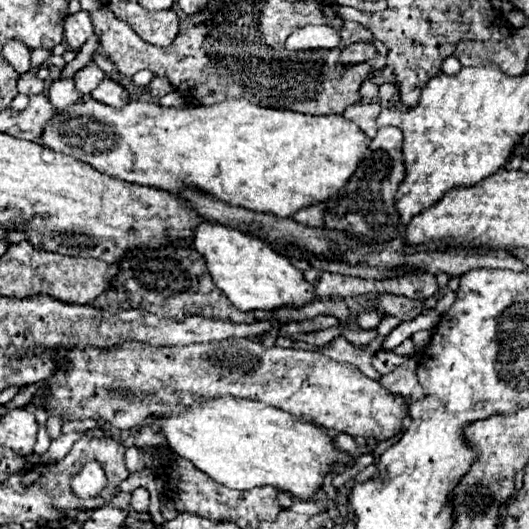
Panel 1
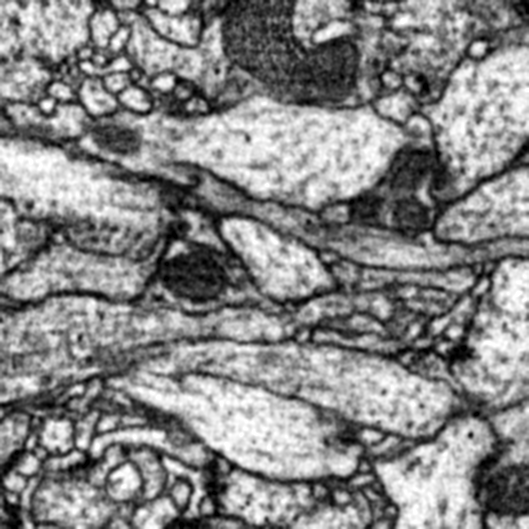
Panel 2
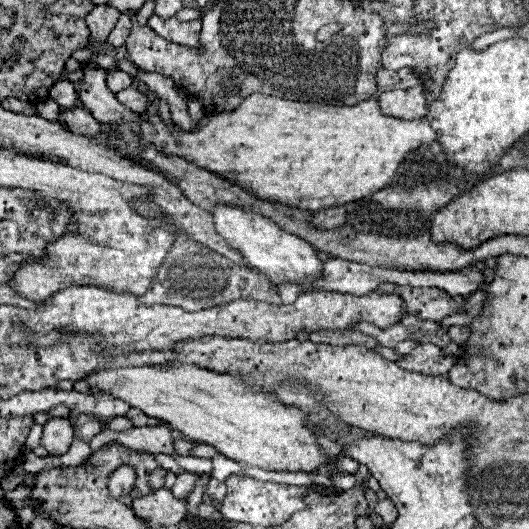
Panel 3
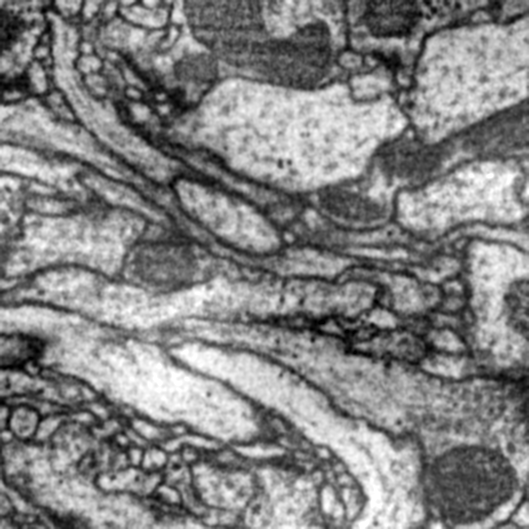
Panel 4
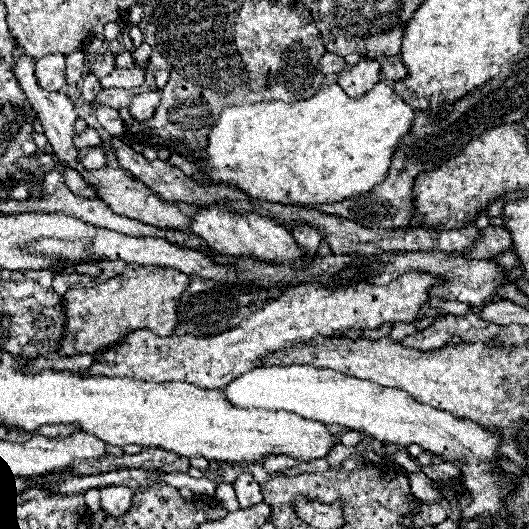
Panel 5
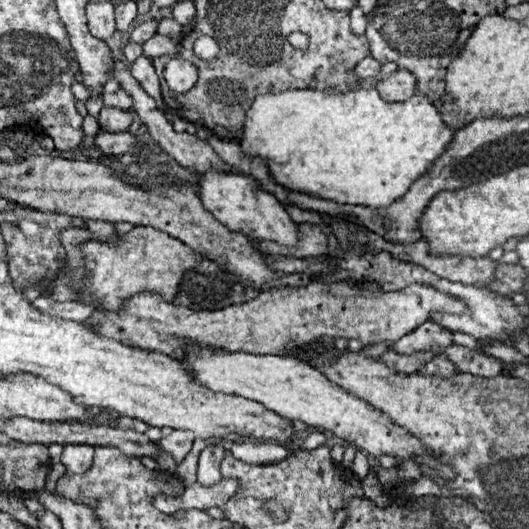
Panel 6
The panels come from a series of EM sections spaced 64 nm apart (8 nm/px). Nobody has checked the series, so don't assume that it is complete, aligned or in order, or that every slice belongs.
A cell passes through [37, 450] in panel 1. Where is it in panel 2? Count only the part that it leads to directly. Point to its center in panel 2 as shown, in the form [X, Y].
[85, 426]

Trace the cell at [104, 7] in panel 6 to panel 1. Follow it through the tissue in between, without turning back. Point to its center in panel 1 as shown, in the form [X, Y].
[78, 29]

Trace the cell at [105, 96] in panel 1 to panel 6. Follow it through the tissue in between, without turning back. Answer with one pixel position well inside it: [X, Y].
[111, 119]

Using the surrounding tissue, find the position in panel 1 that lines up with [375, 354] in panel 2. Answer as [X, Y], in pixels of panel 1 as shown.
[339, 360]

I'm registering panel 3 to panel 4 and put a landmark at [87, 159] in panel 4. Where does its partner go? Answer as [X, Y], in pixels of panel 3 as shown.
[119, 176]

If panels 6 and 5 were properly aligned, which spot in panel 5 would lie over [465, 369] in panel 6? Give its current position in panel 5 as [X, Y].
[478, 339]

